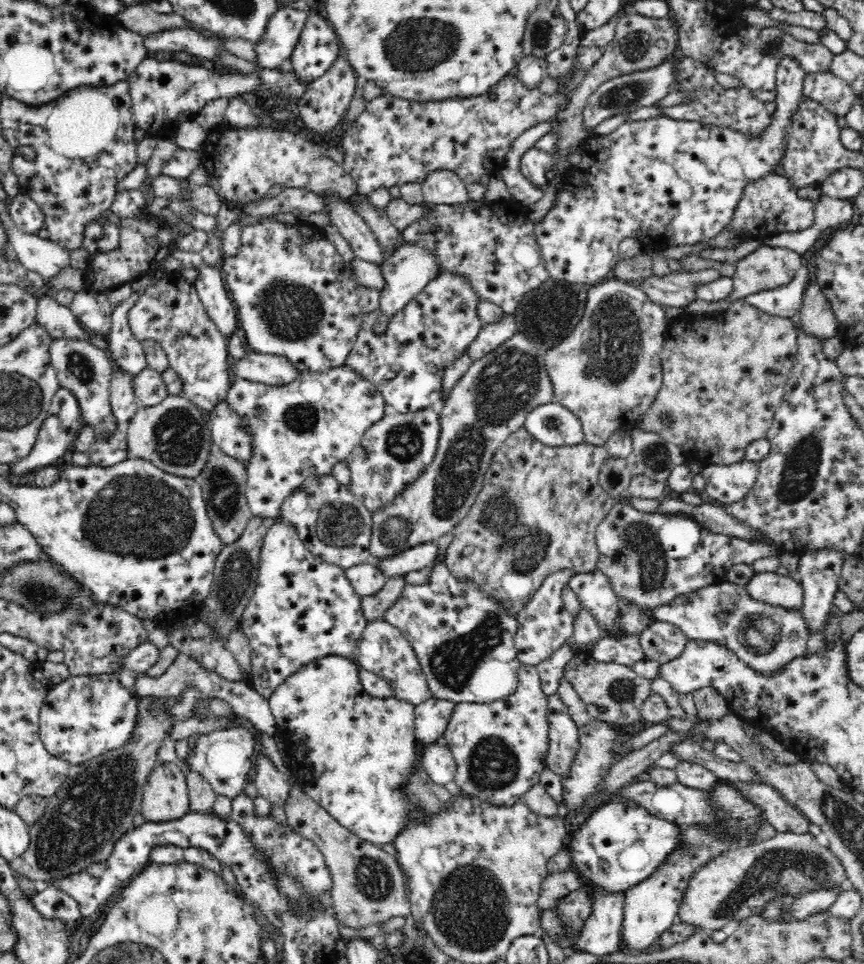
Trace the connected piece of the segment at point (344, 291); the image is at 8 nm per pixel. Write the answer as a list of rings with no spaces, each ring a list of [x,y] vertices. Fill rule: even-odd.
[[[275,215],[260,218],[257,224],[242,227],[241,241],[238,246],[238,253],[235,256],[225,257],[222,264],[222,274],[226,280],[225,286],[232,294],[231,300],[236,307],[237,321],[240,322],[240,328],[244,330],[246,344],[252,350],[252,353],[269,354],[278,358],[286,358],[296,369],[299,374],[320,374],[328,370],[340,368],[345,364],[348,353],[351,352],[355,345],[358,333],[361,329],[364,312],[360,307],[360,298],[357,292],[357,282],[352,278],[348,262],[344,261],[338,254],[336,246],[332,245],[322,229],[316,226],[306,224],[298,219],[298,222],[290,224],[284,223],[275,218]]]

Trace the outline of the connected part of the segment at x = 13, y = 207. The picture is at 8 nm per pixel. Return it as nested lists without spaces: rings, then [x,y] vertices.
[[[19,193],[8,200],[9,213],[16,227],[28,235],[35,235],[44,227],[44,213],[28,195]]]

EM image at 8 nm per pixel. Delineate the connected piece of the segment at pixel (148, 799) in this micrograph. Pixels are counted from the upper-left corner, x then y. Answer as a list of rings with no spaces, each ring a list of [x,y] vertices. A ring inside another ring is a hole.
[[[174,763],[158,765],[143,787],[141,814],[146,821],[168,822],[189,811],[185,772]]]

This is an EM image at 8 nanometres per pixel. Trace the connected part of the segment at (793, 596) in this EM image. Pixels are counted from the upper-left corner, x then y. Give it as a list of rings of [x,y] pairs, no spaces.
[[[775,572],[756,573],[745,586],[752,598],[758,602],[801,610],[803,588],[793,575]]]

